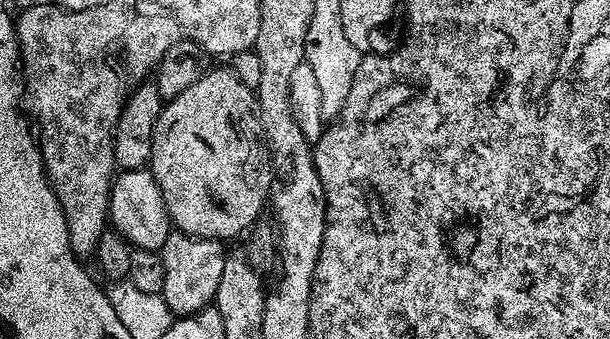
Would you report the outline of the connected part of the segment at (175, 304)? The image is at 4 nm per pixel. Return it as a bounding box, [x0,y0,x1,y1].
[160,229,227,316]

